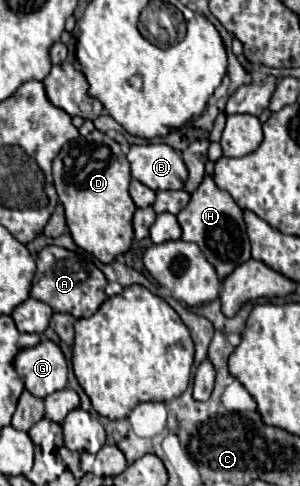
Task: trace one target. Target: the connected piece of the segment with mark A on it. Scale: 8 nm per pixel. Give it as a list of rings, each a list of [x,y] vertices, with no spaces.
[[[46,246],[36,258],[38,270],[32,280],[30,296],[52,306],[54,312],[66,312],[74,318],[90,318],[106,300],[106,278],[90,258],[82,258],[60,246]]]

